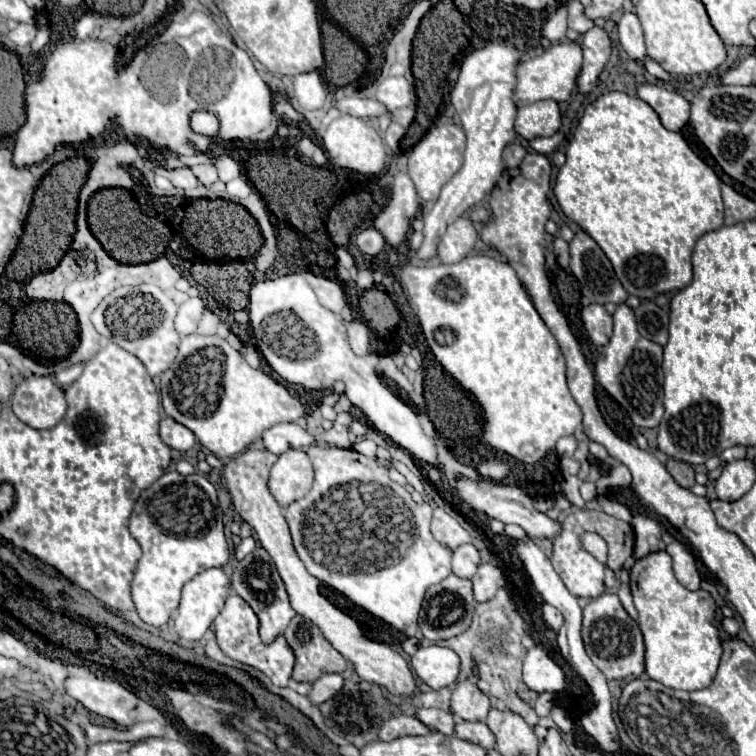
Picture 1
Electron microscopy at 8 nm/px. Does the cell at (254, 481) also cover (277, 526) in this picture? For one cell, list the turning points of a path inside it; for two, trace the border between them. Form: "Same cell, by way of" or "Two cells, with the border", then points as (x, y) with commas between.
Same cell, by way of (262, 505)

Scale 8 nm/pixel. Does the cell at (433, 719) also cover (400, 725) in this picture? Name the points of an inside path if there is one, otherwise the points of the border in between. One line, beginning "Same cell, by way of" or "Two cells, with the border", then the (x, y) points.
Two cells, with the border (411, 714), (415, 718), (417, 718), (417, 720), (420, 720), (423, 724), (425, 724), (425, 726), (429, 728), (430, 731)

